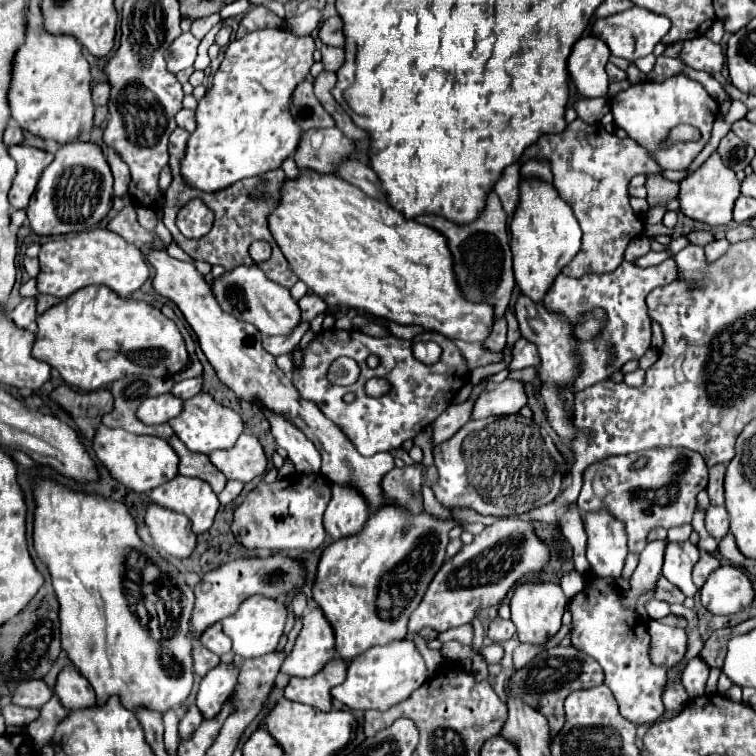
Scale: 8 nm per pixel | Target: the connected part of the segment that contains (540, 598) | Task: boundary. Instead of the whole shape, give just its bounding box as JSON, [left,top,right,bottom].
[511,584,567,646]

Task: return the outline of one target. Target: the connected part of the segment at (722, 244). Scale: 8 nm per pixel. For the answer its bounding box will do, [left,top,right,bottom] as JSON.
[705,240,729,260]

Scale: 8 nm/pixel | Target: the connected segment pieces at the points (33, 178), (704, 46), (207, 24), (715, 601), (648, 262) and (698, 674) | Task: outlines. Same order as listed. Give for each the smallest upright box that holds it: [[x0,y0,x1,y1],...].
[[9,146,53,210],[681,36,725,74],[191,14,221,40],[701,564,755,616],[635,250,671,268],[683,656,709,698]]

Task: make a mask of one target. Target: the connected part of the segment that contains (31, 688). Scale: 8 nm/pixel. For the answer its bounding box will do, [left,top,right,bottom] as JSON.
[13,680,53,708]

